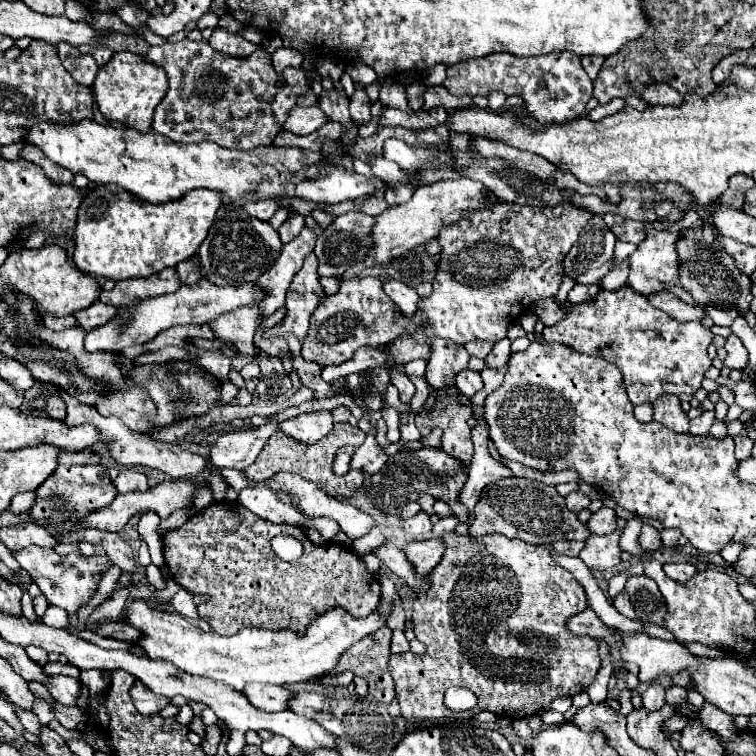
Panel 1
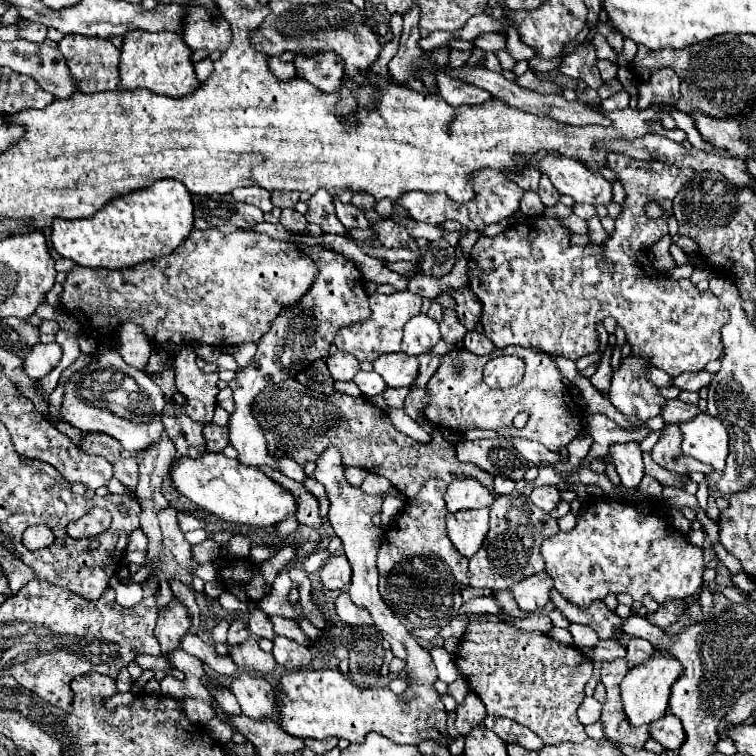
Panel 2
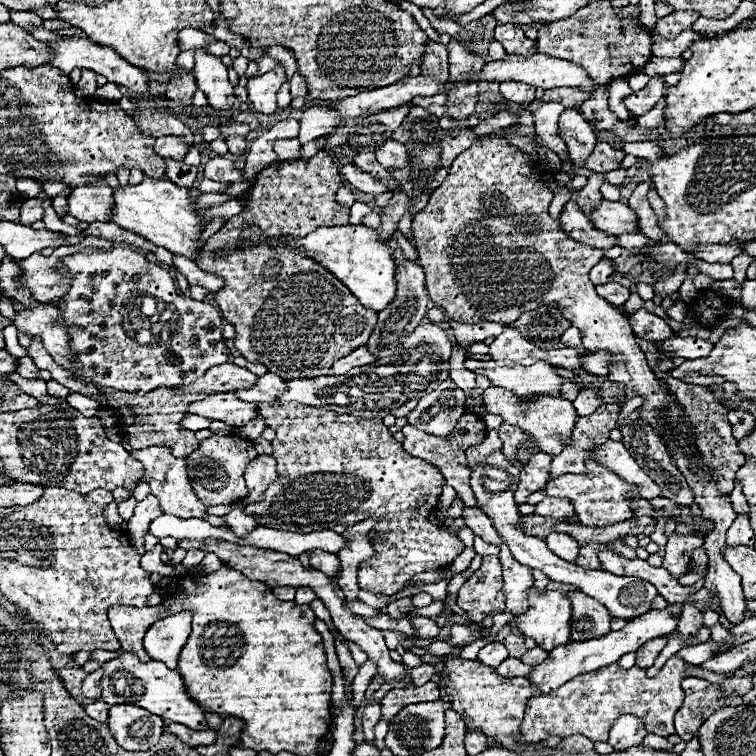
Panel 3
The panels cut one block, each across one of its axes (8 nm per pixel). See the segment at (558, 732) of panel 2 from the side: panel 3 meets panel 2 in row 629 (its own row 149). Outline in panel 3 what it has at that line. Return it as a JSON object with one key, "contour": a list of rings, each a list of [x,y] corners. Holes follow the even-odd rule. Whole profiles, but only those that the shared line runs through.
{"contour":[[[500,138],[476,140],[468,150],[454,158],[446,180],[432,190],[428,204],[412,220],[412,234],[416,238],[420,264],[426,270],[426,288],[430,300],[436,302],[448,318],[456,318],[456,322],[484,322],[484,318],[488,318],[490,322],[512,324],[526,310],[536,310],[540,306],[558,308],[564,318],[568,318],[572,326],[582,332],[582,344],[588,352],[612,350],[614,356],[620,356],[612,360],[608,378],[612,382],[626,384],[626,396],[622,402],[638,394],[646,396],[640,410],[644,420],[652,422],[656,432],[660,432],[660,414],[664,414],[664,406],[668,406],[668,414],[676,414],[684,430],[694,434],[692,424],[682,416],[682,406],[658,384],[656,376],[652,374],[644,352],[634,340],[628,318],[594,290],[588,272],[592,266],[596,266],[596,262],[602,260],[602,250],[568,238],[558,220],[548,216],[548,206],[554,194],[544,184],[542,174],[544,170],[532,156],[512,148],[508,140]]]}

